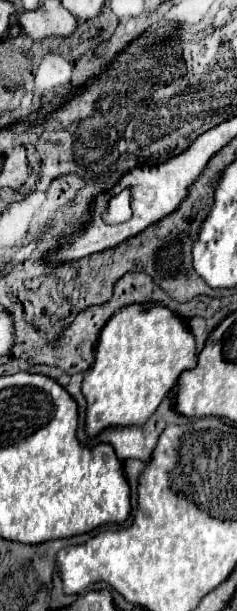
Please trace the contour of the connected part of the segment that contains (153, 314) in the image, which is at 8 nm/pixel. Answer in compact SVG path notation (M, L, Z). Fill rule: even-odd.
M133 304L117 312L103 328L99 344L95 348L95 364L89 368L83 380L83 394L87 398L87 434L97 436L109 426L143 426L151 412L161 404L169 390L177 384L181 372L195 368L197 364L197 344L185 322L165 306Z

